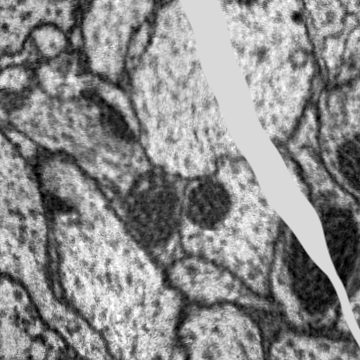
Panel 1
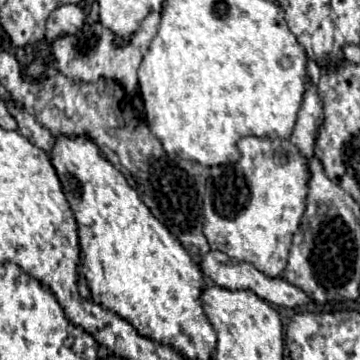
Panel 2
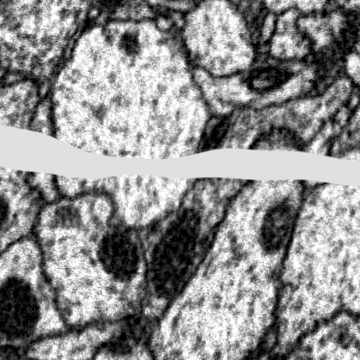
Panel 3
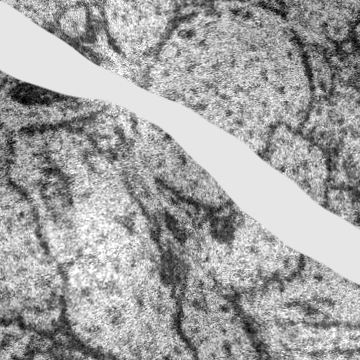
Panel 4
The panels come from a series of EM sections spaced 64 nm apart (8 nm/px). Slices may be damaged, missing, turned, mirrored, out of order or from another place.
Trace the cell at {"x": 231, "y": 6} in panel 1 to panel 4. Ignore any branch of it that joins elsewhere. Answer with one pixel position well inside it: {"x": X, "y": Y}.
{"x": 231, "y": 73}

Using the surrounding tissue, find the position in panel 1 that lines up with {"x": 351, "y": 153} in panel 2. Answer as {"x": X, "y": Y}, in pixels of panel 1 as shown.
{"x": 351, "y": 160}

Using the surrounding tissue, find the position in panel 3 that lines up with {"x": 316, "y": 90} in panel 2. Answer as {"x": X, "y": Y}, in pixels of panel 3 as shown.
{"x": 40, "y": 116}

